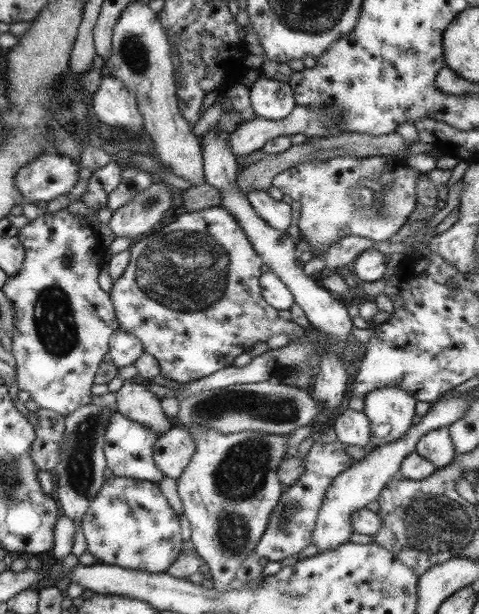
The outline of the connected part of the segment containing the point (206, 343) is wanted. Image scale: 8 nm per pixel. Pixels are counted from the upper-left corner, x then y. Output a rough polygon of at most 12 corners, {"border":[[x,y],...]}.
{"border":[[219,204],[131,244],[109,294],[181,385],[275,334],[259,287]]}

